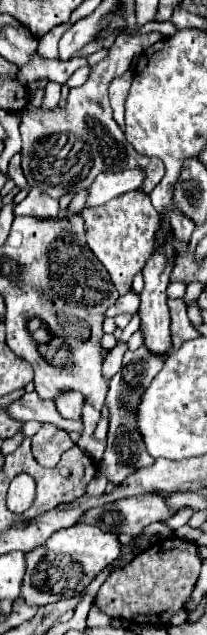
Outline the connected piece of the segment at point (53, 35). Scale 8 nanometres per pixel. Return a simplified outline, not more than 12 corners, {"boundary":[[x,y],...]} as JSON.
{"boundary":[[60,24],[40,38],[38,54],[58,58],[58,40],[70,24]]}

